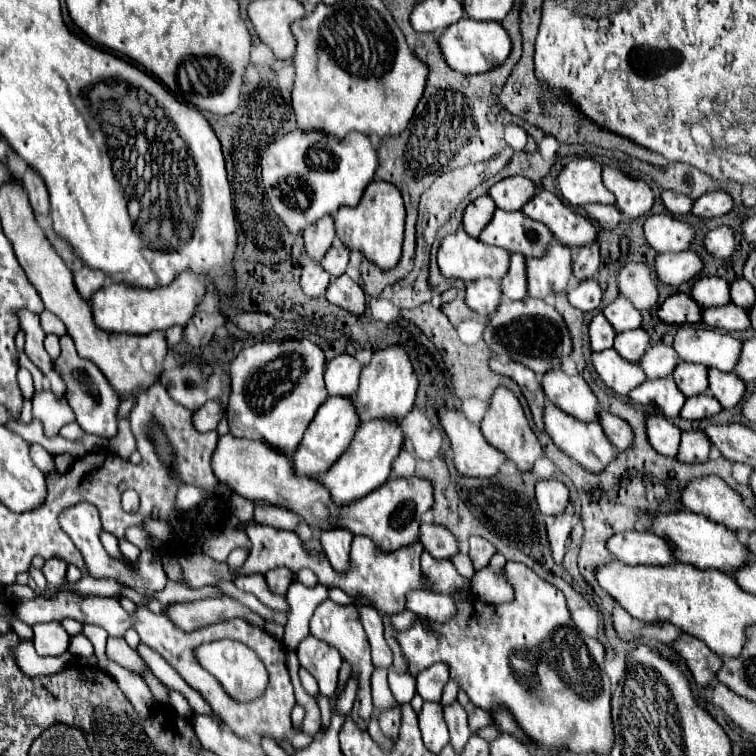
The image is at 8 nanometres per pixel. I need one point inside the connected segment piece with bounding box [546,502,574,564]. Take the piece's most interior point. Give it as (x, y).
(559, 527)

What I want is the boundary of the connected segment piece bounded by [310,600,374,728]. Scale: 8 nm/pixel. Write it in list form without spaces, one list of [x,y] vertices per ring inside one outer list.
[[[324,600],[312,620],[310,620],[310,634],[324,640],[326,644],[334,646],[344,660],[348,660],[352,664],[352,674],[358,678],[360,682],[360,690],[358,690],[358,696],[356,696],[356,702],[354,702],[354,708],[352,708],[352,720],[356,720],[356,724],[360,728],[368,728],[368,720],[370,720],[370,714],[374,712],[374,706],[372,706],[372,698],[370,698],[370,676],[372,676],[372,658],[370,658],[370,644],[368,644],[368,638],[364,634],[364,628],[358,620],[358,610],[354,606],[340,606],[332,600]]]

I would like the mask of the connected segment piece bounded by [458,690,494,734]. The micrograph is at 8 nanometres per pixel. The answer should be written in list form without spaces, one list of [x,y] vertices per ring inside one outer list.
[[[464,690],[458,692],[458,702],[466,708],[466,712],[468,712],[468,724],[470,724],[470,730],[472,730],[474,734],[476,734],[480,728],[484,728],[484,726],[492,726],[492,724],[494,724],[490,712],[474,706]]]

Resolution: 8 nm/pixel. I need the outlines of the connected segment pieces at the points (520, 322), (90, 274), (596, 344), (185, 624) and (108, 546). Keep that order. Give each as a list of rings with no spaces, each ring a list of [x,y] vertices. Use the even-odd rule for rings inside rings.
[[[526,298],[520,302],[502,302],[496,314],[490,318],[490,324],[486,326],[484,340],[498,358],[516,360],[534,370],[536,376],[560,368],[562,358],[572,354],[572,340],[566,322],[562,320],[562,316],[554,306],[538,298]]]
[[[82,268],[78,272],[74,272],[74,282],[76,282],[76,288],[78,292],[84,296],[84,298],[90,298],[94,296],[94,292],[106,282],[106,274],[104,272],[98,272],[96,268]]]
[[[600,312],[590,324],[590,346],[592,346],[592,350],[600,352],[600,350],[606,350],[606,348],[612,348],[614,338],[616,338],[616,334],[614,334],[612,324]]]
[[[230,596],[206,598],[194,602],[172,602],[164,608],[164,616],[172,618],[174,624],[178,624],[178,628],[184,628],[186,632],[194,632],[202,626],[216,624],[218,620],[226,618],[244,618],[250,624],[264,628],[264,620],[258,614],[244,608]]]
[[[102,530],[101,534],[100,534],[100,539],[101,539],[101,542],[106,550],[106,552],[113,558],[117,558],[117,559],[121,559],[123,561],[125,561],[129,566],[130,566],[130,562],[128,562],[128,559],[126,559],[120,552],[119,550],[119,543],[118,543],[118,539]]]

